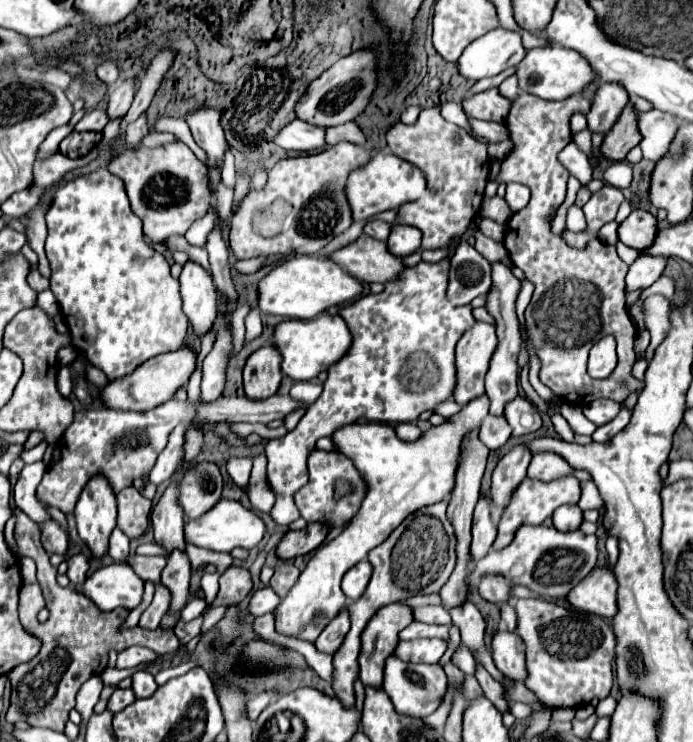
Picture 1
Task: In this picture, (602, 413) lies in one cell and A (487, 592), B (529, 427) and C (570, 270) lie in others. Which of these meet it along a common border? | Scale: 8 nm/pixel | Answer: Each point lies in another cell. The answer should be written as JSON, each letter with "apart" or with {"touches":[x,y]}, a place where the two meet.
{"A":"apart","B":"apart","C":{"touches":[603,398]}}

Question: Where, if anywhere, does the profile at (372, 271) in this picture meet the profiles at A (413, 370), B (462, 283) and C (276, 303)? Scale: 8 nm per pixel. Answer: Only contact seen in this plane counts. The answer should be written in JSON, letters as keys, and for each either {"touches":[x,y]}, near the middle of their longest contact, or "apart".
{"A":{"touches":[397,279]},"B":"apart","C":{"touches":[346,269]}}

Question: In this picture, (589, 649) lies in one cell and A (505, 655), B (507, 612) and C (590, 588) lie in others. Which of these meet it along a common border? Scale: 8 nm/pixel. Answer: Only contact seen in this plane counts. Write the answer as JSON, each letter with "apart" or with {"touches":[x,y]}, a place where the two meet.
{"A":{"touches":[525,655]},"B":{"touches":[516,615]},"C":{"touches":[587,611]}}

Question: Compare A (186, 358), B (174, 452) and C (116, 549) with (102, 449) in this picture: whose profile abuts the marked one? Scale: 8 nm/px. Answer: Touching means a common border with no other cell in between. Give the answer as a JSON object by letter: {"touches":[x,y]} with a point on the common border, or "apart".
{"A":{"touches":[139,411]},"B":{"touches":[165,445]},"C":"apart"}

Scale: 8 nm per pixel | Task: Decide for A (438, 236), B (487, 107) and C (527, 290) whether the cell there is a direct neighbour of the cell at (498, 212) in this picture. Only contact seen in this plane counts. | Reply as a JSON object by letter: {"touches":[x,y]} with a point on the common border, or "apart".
{"A":{"touches":[480,204]},"B":"apart","C":"apart"}

